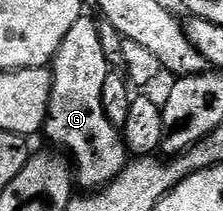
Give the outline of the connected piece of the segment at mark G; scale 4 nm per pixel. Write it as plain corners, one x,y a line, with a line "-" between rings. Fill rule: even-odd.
84,16
73,24
65,36
53,63
51,100
47,123
42,128
42,133
47,134
48,140
55,145
52,147
69,156
73,163
74,181
78,185
80,182
87,192
108,186
129,161
129,151
120,129
108,119
101,104
101,91
111,70
101,50
99,25
90,16

